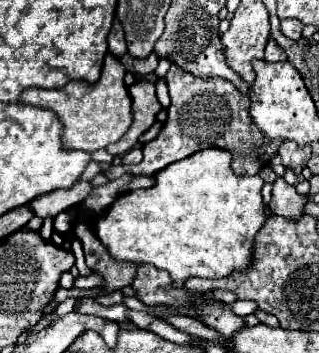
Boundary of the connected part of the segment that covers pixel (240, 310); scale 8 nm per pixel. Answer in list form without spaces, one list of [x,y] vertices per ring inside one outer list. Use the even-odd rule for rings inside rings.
[[[235,301],[235,303],[223,303],[223,305],[227,305],[239,317],[245,317],[245,315],[257,311],[257,305],[253,301]]]

